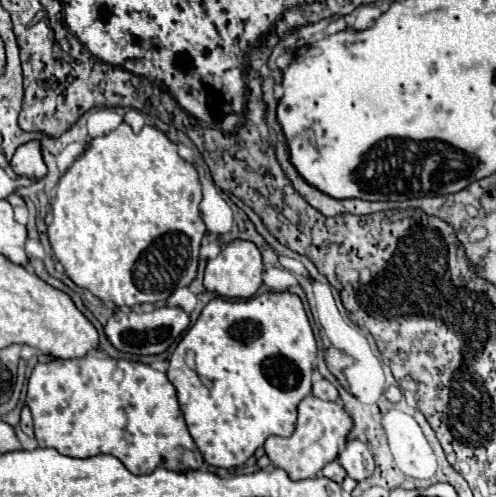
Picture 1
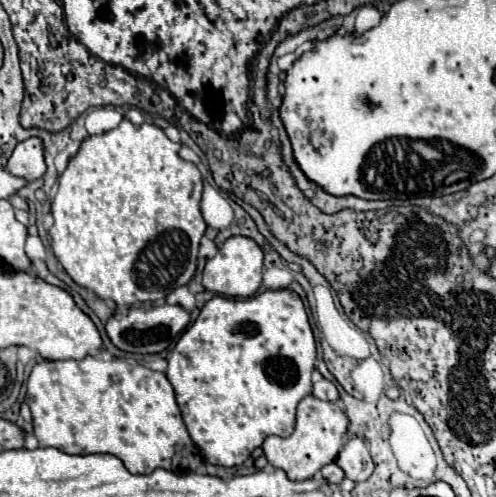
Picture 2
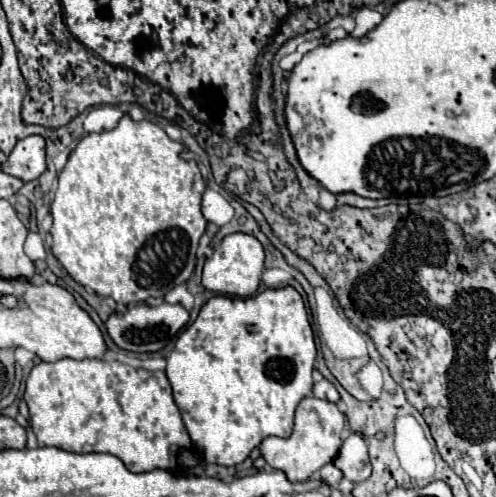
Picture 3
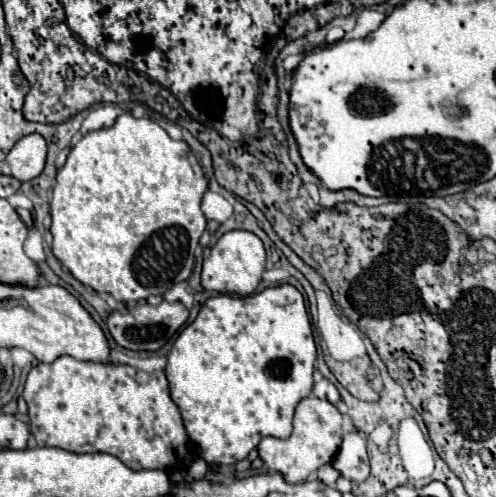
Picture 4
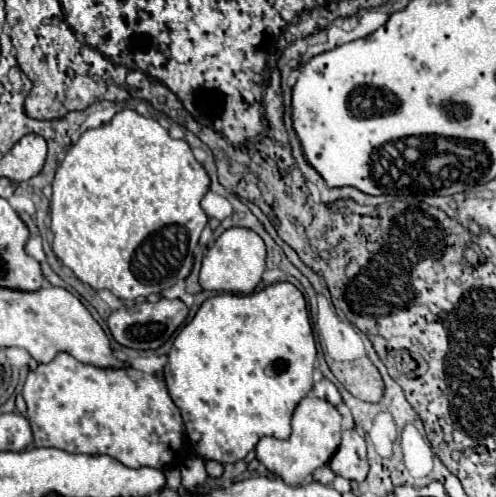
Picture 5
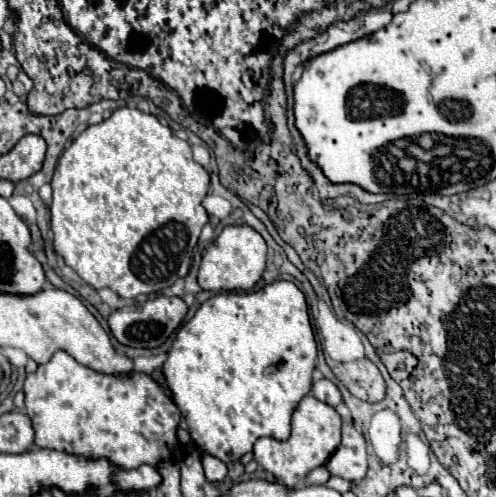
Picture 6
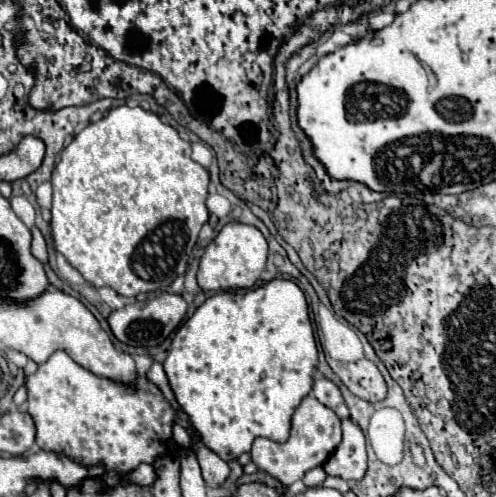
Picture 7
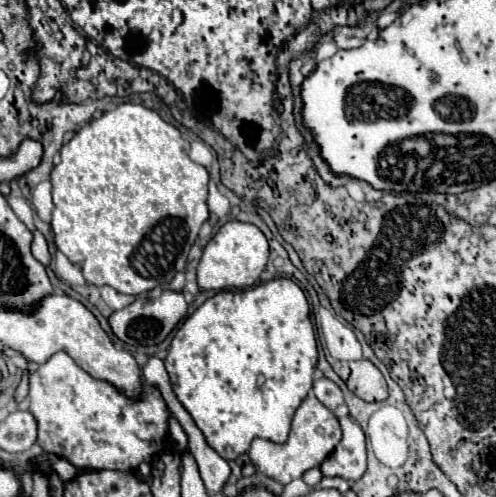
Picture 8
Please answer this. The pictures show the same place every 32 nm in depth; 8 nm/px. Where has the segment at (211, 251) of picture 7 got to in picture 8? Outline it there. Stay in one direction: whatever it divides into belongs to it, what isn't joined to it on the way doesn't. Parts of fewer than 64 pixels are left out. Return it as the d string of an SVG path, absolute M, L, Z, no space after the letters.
M226 222L218 234L206 244L204 254L198 264L198 286L202 290L232 290L232 288L250 288L258 282L268 260L268 240L254 226L246 222Z

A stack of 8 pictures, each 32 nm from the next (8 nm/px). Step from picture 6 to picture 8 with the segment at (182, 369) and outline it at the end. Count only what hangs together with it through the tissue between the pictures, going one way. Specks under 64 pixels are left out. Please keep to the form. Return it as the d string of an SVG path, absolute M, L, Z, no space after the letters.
M274 278L274 280L270 280L270 282L258 284L256 288L248 288L248 290L224 290L224 292L218 292L216 296L208 298L208 300L206 300L190 318L186 318L186 322L178 328L178 332L176 332L172 344L170 344L168 356L166 356L166 360L164 360L164 366L166 366L166 372L168 372L168 376L170 376L172 390L174 390L176 398L178 398L180 404L186 408L186 412L192 416L192 420L196 422L196 426L202 430L202 434L204 434L208 446L214 448L224 460L236 460L240 454L244 454L244 452L250 450L250 442L252 442L256 436L266 438L266 440L272 440L272 442L284 442L284 440L288 438L292 416L294 416L296 408L300 406L300 402L306 398L306 394L308 394L310 388L312 388L312 374L314 374L316 362L318 362L316 338L314 338L314 328L312 328L312 322L310 322L310 308L308 308L308 302L306 302L304 292L302 292L290 278Z

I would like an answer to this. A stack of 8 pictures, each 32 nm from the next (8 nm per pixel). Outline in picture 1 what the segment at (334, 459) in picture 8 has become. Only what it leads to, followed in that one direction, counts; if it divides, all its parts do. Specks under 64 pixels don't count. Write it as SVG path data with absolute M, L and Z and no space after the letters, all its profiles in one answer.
M360 440L348 442L348 446L338 456L338 462L344 466L348 476L354 480L366 480L376 468L370 448L362 444Z

